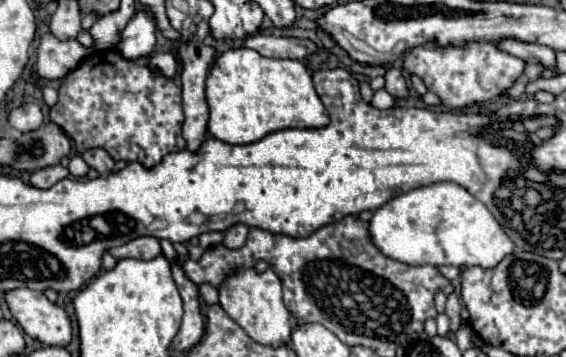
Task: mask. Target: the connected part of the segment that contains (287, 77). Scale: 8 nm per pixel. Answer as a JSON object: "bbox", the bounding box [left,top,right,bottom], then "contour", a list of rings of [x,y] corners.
{"bbox":[206,48,328,144],"contour":[[[234,48],[220,54],[206,78],[206,102],[210,108],[210,134],[228,144],[252,144],[282,128],[322,128],[328,124],[328,114],[314,90],[312,74],[300,60],[264,58],[250,48]]]}

